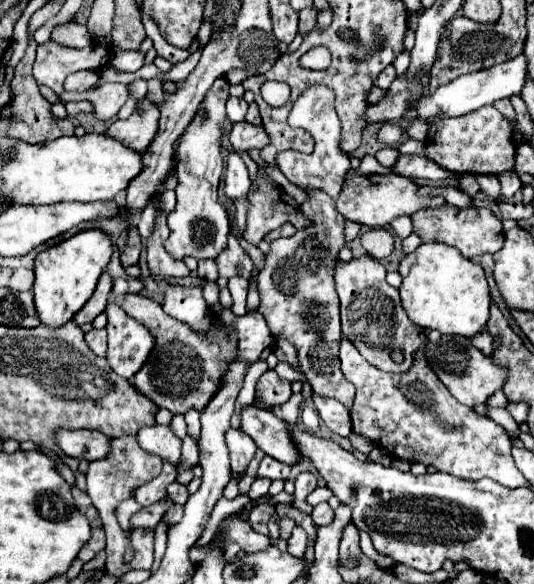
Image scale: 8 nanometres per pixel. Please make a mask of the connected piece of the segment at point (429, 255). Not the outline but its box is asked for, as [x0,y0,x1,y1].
[399,243,489,337]

